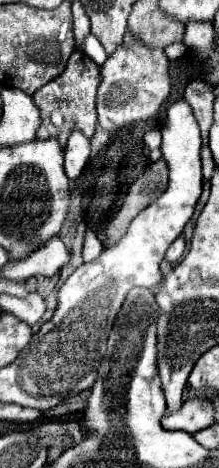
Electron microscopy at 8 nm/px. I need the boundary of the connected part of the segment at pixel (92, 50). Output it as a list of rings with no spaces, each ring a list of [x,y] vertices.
[[[89,35],[87,39],[85,39],[85,45],[83,45],[83,53],[85,55],[89,55],[97,65],[103,65],[105,63],[105,59],[107,59],[107,53],[103,51],[103,47],[101,47],[101,43],[93,37],[93,35]]]

